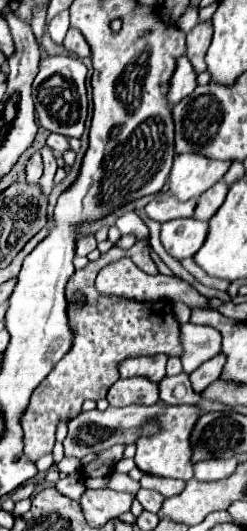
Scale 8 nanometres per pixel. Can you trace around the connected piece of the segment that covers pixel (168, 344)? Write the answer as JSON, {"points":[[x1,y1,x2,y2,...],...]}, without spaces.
{"points":[[136,241,136,245,128,251,122,251,118,247,112,247,108,253,102,253,98,261,88,263,84,269,76,271,74,277,68,281,66,285,66,293,72,295,72,305,68,309,70,321,72,321,72,329,74,329,74,345,72,349,54,365,52,373,48,373,48,377,34,389,30,405,22,417,22,429,24,429,24,453,30,461,38,461,44,455,52,453,52,447,56,443,56,427,62,421,72,421,74,417,78,417,82,401,84,399,104,399,110,385,118,381,118,361,130,357,130,355,154,355,154,353,166,353,166,355,180,355,180,345,178,345,178,321,172,315,172,307,166,301,158,301,158,315,156,315,156,303,136,303,136,301,122,301,116,297,102,297,98,295,98,291,94,289,94,279,98,275,98,271,122,257,132,259,142,271,149,275,156,275,158,267,150,257,150,251,146,247,146,243]]}

